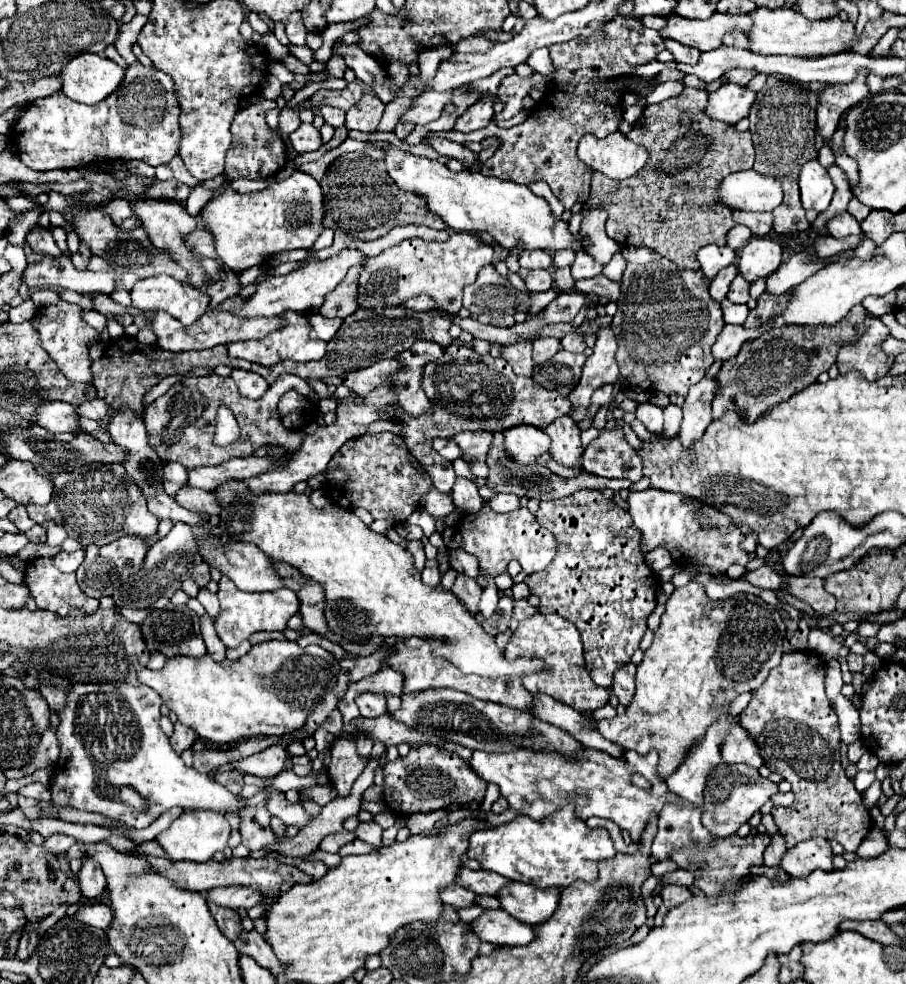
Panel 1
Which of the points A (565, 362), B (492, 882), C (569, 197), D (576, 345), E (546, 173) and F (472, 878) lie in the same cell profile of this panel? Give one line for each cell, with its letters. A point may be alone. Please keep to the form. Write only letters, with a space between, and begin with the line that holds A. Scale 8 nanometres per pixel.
A
B F
C E
D

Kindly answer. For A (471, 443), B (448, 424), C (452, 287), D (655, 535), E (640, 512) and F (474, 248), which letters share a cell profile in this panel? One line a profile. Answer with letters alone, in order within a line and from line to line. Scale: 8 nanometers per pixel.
A
B
C F
D E

